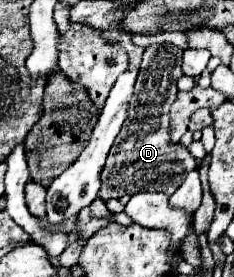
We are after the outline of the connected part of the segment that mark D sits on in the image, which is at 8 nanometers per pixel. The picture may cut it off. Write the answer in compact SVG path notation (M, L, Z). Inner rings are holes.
M171 43L151 45L145 49L139 79L135 81L135 91L127 109L127 119L115 137L107 163L101 171L103 185L99 189L99 197L103 201L139 191L163 191L165 195L171 195L183 183L185 175L197 167L197 159L183 145L171 143L169 111L177 99L177 79L183 75L179 63L181 53L183 51ZM143 121L149 121L149 125L143 127ZM143 183L147 183L147 187L143 187Z

